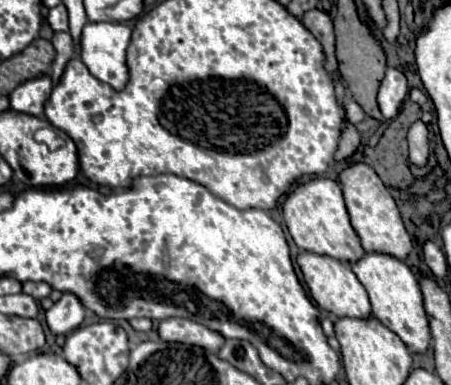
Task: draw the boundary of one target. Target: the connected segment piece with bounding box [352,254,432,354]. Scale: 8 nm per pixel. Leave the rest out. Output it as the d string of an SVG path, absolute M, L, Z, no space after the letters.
M366 254L362 260L352 264L354 274L358 280L364 284L370 304L372 304L372 314L386 326L390 328L414 354L426 354L430 348L430 322L428 314L424 310L424 298L420 284L412 270L406 266L406 262L386 256L386 254Z

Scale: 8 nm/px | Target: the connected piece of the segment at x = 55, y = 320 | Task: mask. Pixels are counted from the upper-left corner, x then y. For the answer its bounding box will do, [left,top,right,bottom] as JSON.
[46,292,86,334]

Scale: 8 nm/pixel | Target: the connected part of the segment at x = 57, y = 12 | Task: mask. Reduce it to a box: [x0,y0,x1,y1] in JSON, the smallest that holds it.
[48,4,68,32]

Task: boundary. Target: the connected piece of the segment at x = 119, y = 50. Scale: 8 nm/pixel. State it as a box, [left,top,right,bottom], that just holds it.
[80,22,132,90]

